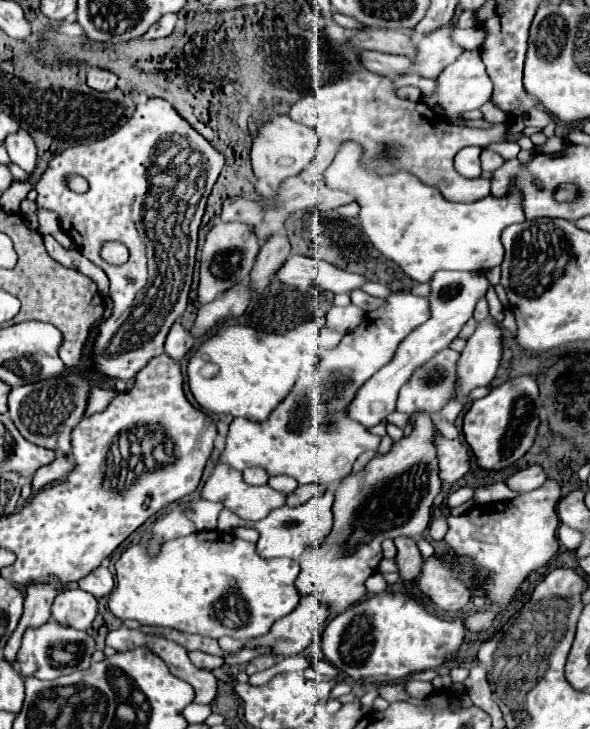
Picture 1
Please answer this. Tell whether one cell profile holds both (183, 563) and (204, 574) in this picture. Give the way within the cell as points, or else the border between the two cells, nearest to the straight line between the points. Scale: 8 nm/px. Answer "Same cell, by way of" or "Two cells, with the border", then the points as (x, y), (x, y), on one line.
Same cell, by way of (192, 574)

